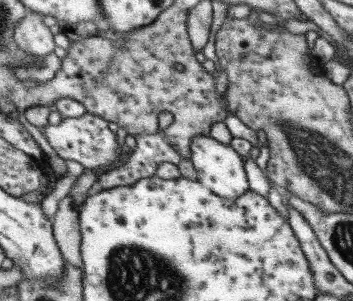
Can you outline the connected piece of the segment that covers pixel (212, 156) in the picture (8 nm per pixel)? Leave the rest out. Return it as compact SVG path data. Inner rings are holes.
M196 137L192 144L191 161L197 170L197 179L208 186L212 193L220 197L238 197L246 193L246 175L242 169L242 159L234 149L214 141L212 137Z

